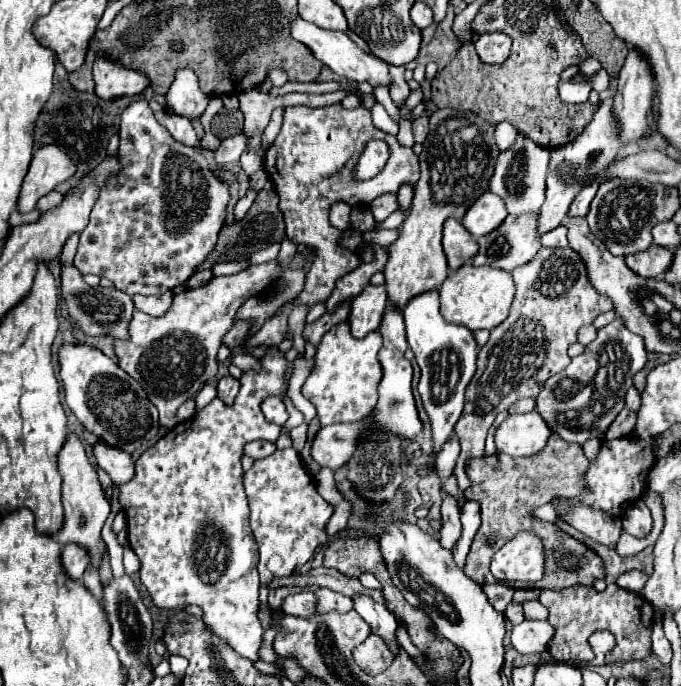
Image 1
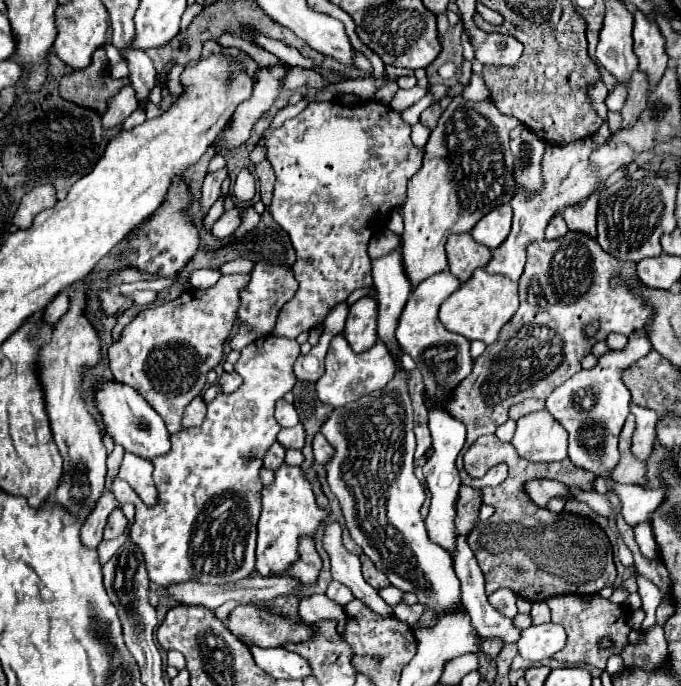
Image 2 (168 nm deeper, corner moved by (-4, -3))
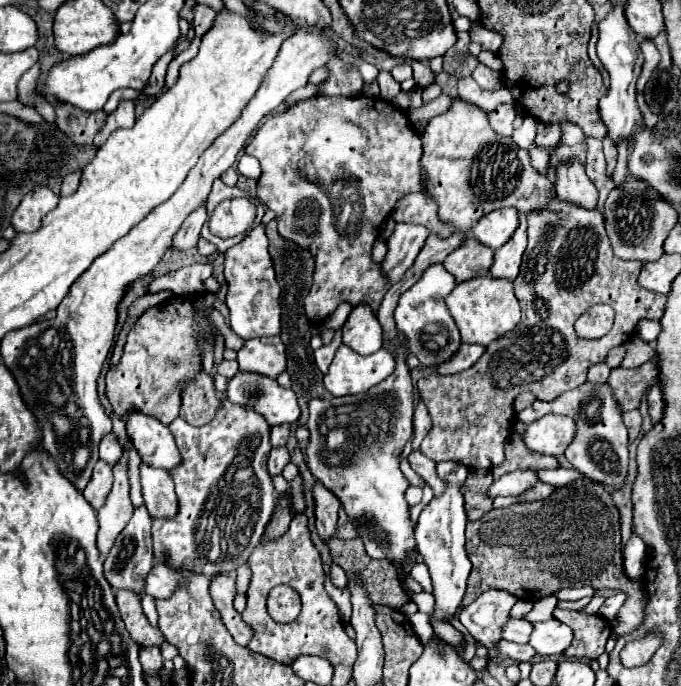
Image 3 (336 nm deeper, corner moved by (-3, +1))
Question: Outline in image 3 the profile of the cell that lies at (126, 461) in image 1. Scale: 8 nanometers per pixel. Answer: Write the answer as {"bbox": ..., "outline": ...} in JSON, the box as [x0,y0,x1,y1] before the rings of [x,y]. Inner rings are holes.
{"bbox":[140,466,178,518],"outline":[[[140,466],[140,482],[144,504],[152,518],[174,518],[178,510],[178,498],[174,492],[172,476],[166,470],[156,470],[152,466]]]}

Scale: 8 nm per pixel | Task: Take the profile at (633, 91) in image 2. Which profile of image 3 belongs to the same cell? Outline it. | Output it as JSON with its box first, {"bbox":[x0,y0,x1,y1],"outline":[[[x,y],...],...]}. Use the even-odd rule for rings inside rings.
{"bbox":[638,40,660,92],"outline":[[[642,40],[642,42],[640,42],[640,48],[642,48],[642,54],[644,54],[644,66],[642,66],[642,74],[640,74],[640,78],[638,78],[638,92],[644,90],[644,84],[648,82],[648,78],[652,76],[654,68],[656,68],[658,62],[660,62],[660,54],[658,54],[654,42]]]}

